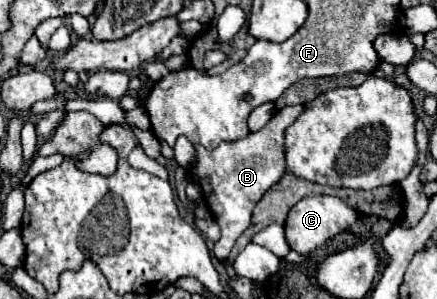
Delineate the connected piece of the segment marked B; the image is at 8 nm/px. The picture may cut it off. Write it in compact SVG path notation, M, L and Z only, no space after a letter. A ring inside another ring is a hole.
M305 105L275 111L271 121L261 131L249 133L245 139L239 141L223 143L217 149L205 149L195 145L197 157L193 167L189 169L189 177L203 189L205 203L221 227L221 239L213 247L213 257L217 257L219 261L227 259L237 237L249 227L251 213L255 205L261 201L261 197L287 175L283 135L285 129L291 127L303 111Z

